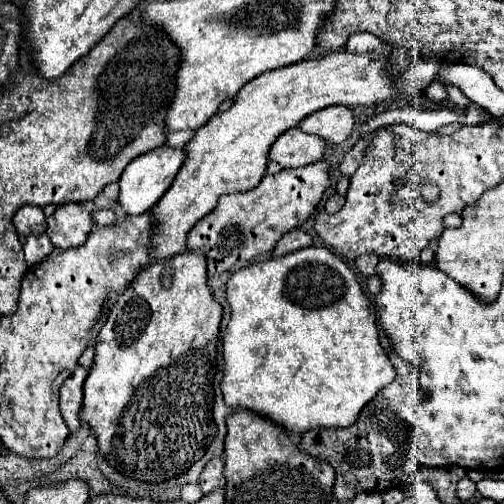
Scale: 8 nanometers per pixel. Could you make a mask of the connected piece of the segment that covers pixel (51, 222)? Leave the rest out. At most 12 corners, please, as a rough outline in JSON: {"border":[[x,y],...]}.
{"border":[[79,203],[47,217],[47,235],[57,249],[87,241],[91,211]]}

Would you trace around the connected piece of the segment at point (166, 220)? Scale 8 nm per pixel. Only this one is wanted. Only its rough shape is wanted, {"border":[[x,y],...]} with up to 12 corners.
{"border":[[377,53],[249,81],[183,147],[151,259],[187,251],[223,193],[259,185],[279,133],[329,105],[399,97]]}

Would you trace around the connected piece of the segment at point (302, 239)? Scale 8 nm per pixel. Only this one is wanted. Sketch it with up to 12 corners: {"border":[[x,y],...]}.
{"border":[[293,229],[279,239],[273,257],[309,247],[311,235]]}

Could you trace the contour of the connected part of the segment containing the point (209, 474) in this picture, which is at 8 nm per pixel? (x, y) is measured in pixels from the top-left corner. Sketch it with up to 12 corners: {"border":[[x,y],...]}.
{"border":[[223,459],[205,465],[199,487],[205,495],[225,487]]}

